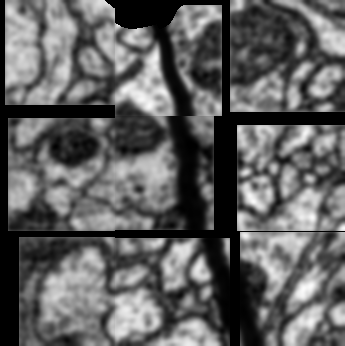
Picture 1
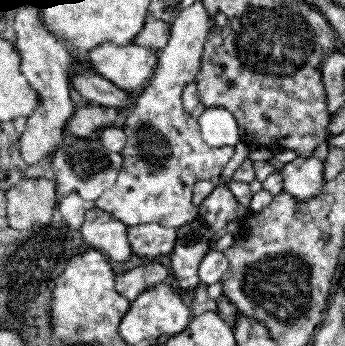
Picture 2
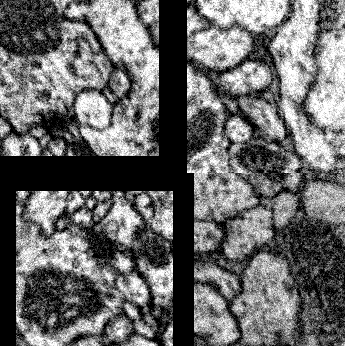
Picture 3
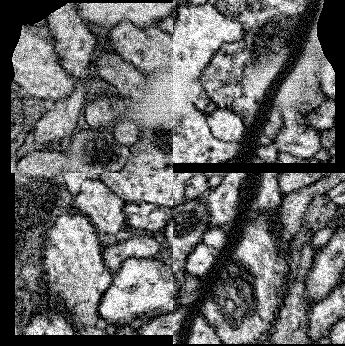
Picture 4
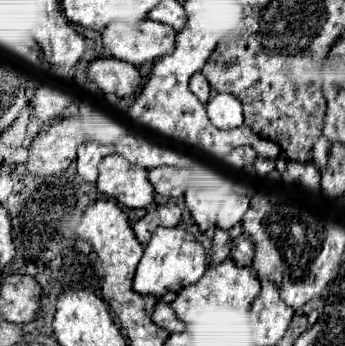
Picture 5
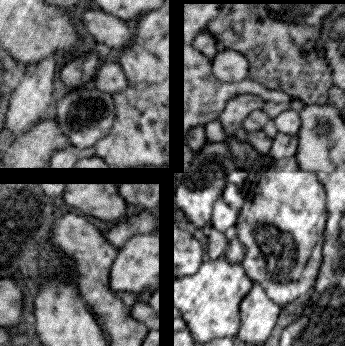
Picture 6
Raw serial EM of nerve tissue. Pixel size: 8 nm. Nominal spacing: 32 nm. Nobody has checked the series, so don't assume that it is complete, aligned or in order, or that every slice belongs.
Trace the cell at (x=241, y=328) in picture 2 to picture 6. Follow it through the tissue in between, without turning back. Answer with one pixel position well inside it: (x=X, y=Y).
(x=258, y=315)

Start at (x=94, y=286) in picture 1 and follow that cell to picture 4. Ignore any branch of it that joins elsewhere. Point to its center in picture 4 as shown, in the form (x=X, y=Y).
(x=74, y=273)

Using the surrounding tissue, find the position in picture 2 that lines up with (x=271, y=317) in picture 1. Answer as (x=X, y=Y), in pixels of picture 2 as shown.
(x=327, y=302)

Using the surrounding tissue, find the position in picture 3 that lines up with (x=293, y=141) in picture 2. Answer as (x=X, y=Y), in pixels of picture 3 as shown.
(x=28, y=114)

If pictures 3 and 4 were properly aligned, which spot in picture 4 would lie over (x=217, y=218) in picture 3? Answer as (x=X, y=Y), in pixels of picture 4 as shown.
(x=130, y=198)

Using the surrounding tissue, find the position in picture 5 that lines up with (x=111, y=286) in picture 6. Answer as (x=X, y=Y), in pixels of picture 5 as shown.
(x=135, y=285)

